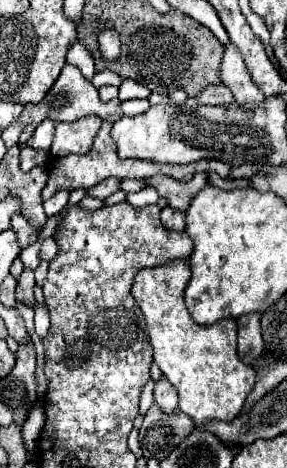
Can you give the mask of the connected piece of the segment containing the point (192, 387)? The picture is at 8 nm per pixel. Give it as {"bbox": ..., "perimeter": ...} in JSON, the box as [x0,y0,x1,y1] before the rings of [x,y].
{"bbox":[131,258,257,424],"perimeter":[[[185,258],[171,260],[169,264],[163,264],[157,268],[141,268],[133,280],[131,294],[137,300],[139,308],[143,310],[143,316],[147,322],[147,334],[149,334],[149,340],[153,346],[153,362],[161,368],[161,372],[167,376],[167,380],[177,388],[181,412],[191,416],[195,420],[195,424],[201,424],[207,420],[225,420],[227,422],[241,412],[249,392],[255,386],[257,372],[251,366],[243,364],[237,354],[237,324],[233,318],[215,322],[215,324],[211,324],[211,328],[195,324],[195,320],[187,312],[185,302],[183,302],[183,290],[187,286],[189,278],[191,278],[191,270],[189,270],[189,262]]]}

